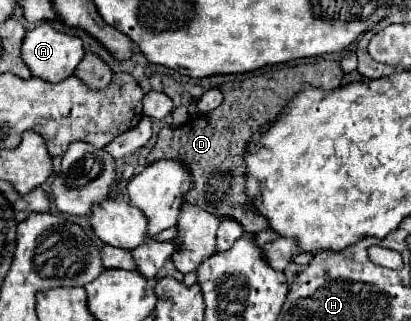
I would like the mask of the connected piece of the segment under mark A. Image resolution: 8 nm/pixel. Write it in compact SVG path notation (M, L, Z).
M43 22L37 28L33 28L31 32L27 32L19 54L21 54L23 64L31 70L31 74L35 78L41 78L41 80L51 82L51 84L57 84L61 80L73 76L77 64L83 58L83 42L77 36L69 36L69 34L57 32L49 22Z

